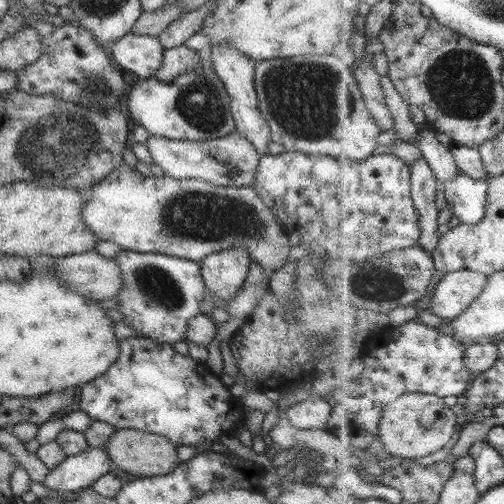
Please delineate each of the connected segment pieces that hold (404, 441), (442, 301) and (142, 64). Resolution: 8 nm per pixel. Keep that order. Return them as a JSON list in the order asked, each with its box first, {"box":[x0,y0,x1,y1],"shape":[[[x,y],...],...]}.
[{"box":[378,393,459,459],"shape":[[[407,393],[388,405],[382,413],[381,436],[378,437],[387,444],[392,456],[419,459],[445,448],[453,434],[459,430],[457,414],[447,406],[445,398],[434,394]]]},{"box":[429,269,488,321],"shape":[[[473,269],[447,273],[435,285],[429,300],[429,310],[451,321],[460,317],[486,289],[487,278],[488,275]]]},{"box":[109,34,163,80],"shape":[[[125,34],[116,40],[109,52],[121,69],[141,80],[154,77],[163,61],[163,46],[157,37]]]}]

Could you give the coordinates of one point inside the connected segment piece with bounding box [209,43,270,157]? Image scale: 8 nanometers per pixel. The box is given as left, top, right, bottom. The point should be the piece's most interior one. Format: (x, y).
(235, 71)

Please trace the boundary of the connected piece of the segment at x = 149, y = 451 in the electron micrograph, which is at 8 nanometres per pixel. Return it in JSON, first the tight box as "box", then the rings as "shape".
{"box":[105,429,179,477],"shape":[[[116,429],[105,443],[107,456],[113,466],[129,472],[129,474],[150,477],[171,472],[179,464],[175,449],[168,438],[159,434],[145,433],[133,429]]]}

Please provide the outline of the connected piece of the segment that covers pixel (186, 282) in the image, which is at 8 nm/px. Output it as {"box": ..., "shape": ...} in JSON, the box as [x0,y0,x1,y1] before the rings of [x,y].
{"box":[113,249,206,344],"shape":[[[120,249],[114,258],[121,270],[121,287],[113,300],[123,316],[122,322],[158,343],[173,344],[184,340],[185,326],[200,313],[199,302],[206,294],[200,274],[201,261],[125,249]]]}

